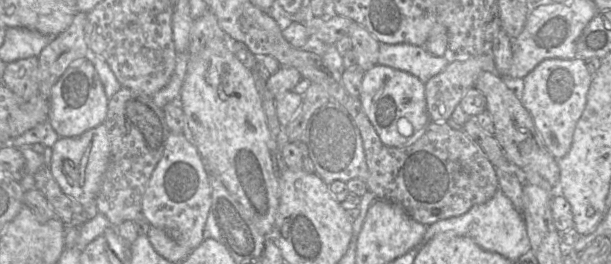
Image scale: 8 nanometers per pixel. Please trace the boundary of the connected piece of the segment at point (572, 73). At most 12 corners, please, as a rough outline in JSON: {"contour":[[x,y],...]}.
{"contour":[[545,59],[515,93],[555,159],[570,149],[586,61]]}

